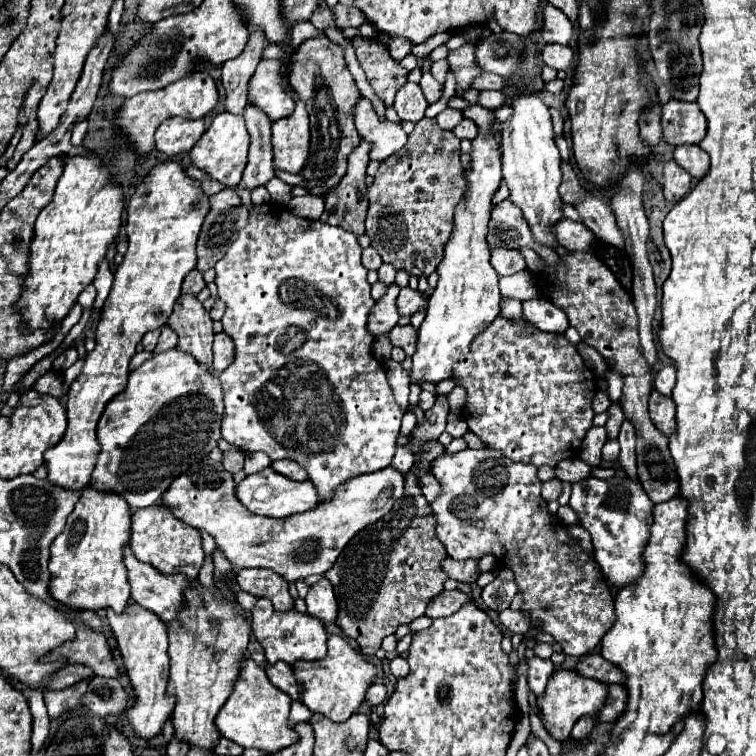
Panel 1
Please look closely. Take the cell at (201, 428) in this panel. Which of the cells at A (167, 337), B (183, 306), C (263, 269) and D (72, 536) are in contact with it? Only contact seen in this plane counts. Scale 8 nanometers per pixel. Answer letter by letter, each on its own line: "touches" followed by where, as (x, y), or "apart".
A: touches (164, 351)
B: touches (193, 358)
C: touches (223, 403)
D: touches (112, 493)

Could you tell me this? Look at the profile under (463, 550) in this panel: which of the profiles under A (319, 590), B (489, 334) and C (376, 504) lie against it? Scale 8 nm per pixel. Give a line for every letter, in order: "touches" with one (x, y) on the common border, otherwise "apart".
A: apart
B: touches (510, 457)
C: apart

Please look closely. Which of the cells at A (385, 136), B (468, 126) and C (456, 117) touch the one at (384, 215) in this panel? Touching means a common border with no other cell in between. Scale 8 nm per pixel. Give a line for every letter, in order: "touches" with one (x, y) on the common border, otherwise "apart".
A: touches (397, 150)
B: touches (455, 135)
C: touches (441, 127)

